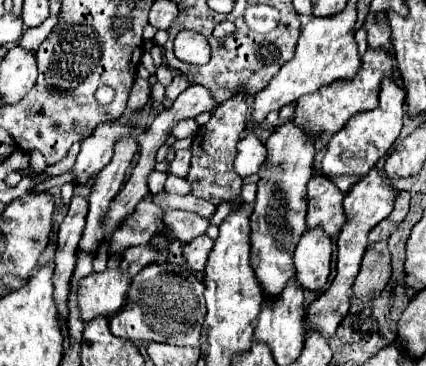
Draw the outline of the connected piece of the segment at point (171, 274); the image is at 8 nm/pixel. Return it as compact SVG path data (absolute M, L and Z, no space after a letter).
M159 260L143 268L131 282L131 292L119 312L109 318L109 330L133 342L167 342L199 346L199 332L205 320L203 282L185 266Z

